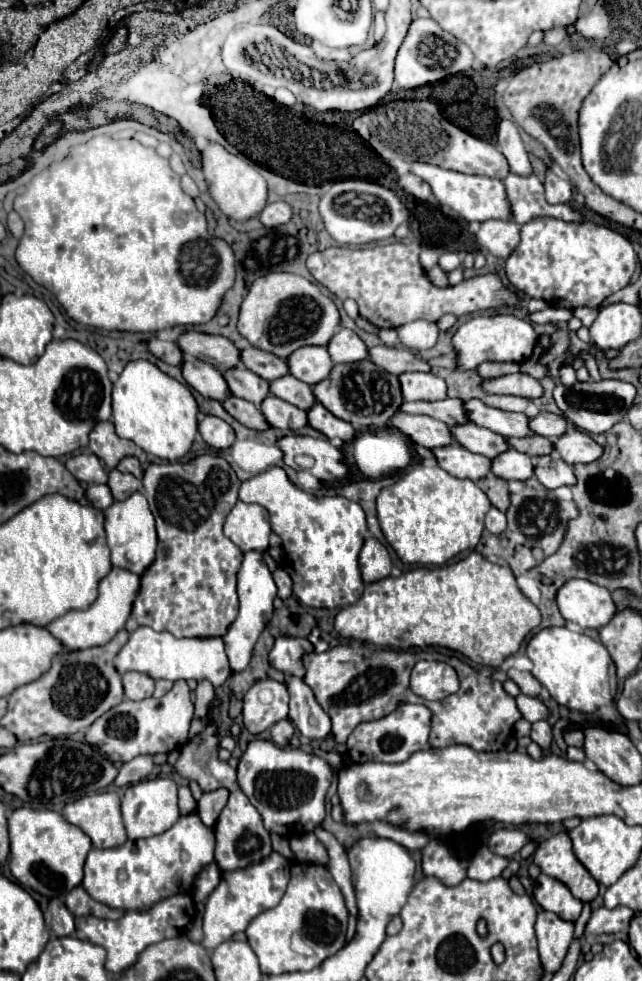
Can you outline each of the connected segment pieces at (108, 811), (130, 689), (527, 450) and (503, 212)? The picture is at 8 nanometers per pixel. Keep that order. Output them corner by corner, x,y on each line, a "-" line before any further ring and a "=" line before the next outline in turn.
102,792
66,804
62,814
68,822
80,826
96,848
116,848
126,842
120,806
116,792
=
126,672
124,680
124,696
130,700
150,698
154,692
154,680
142,672
=
532,434
526,438
508,438
508,444
528,456
546,456
546,454
552,454
552,450
554,450
552,440
538,436
538,434
=
414,162
410,164
410,172
416,174
418,178
422,178
432,194
436,196
436,200
454,210
456,214
460,214
464,220
476,220
476,222
486,222
486,220
506,220
510,218
510,208
506,202
506,190
504,184
496,178
488,178
488,176
470,176
470,174
462,174
462,172
454,172
454,170
444,170
440,166
434,164
424,164
424,162

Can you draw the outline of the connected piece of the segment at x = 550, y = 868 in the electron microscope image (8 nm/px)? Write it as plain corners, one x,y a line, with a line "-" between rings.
566,830
544,840
544,874
564,882
582,902
592,902
598,896
598,882
574,856

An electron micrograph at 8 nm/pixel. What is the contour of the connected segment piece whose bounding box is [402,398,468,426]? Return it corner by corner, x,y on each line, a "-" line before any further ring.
446,398
446,400
440,400
440,402
404,402
402,412
426,414
430,418
446,422
448,426
468,422
468,418
464,414
464,402
454,400
454,398

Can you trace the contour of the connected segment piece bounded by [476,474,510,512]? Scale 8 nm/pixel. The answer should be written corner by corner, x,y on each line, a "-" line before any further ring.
488,474
486,478
476,482
480,486
480,490
490,498
492,506
496,506
498,510
508,510
510,506
510,492
508,492
508,482
502,478
496,478
494,474

